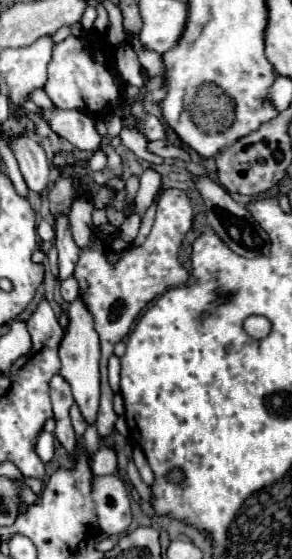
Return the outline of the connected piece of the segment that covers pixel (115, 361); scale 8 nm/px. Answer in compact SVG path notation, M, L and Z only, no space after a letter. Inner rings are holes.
M119 357L109 359L109 385L115 393L119 393Z

